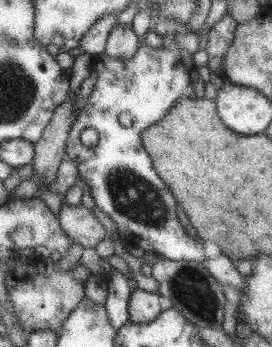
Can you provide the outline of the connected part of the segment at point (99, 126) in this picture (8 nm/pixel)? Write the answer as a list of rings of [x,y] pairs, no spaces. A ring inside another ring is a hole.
[[[175,34],[161,36],[161,46],[155,49],[143,38],[132,58],[116,60],[105,52],[92,56],[91,70],[96,75],[96,84],[87,97],[86,105],[73,119],[71,129],[65,144],[65,157],[74,161],[79,178],[89,187],[92,204],[108,215],[115,224],[120,236],[124,236],[126,246],[143,255],[173,260],[202,262],[204,251],[200,242],[188,238],[184,228],[176,218],[176,204],[168,190],[168,186],[158,178],[152,166],[152,159],[146,154],[140,140],[140,133],[144,128],[155,123],[179,98],[202,98],[204,96],[204,82],[198,76],[198,68],[192,61],[192,53],[180,49],[176,45]],[[125,112],[131,116],[131,125],[123,127],[118,123],[118,114]],[[84,128],[94,128],[98,134],[96,143],[84,147],[78,140],[79,132]]]

